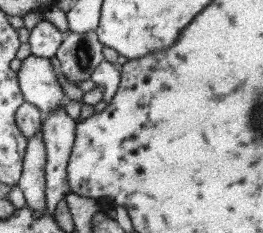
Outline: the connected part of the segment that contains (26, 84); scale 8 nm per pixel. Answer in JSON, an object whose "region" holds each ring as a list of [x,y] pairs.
{"region":[[[27,56],[20,63],[16,79],[22,100],[36,106],[41,114],[64,107],[64,101],[67,103],[48,59]]]}

